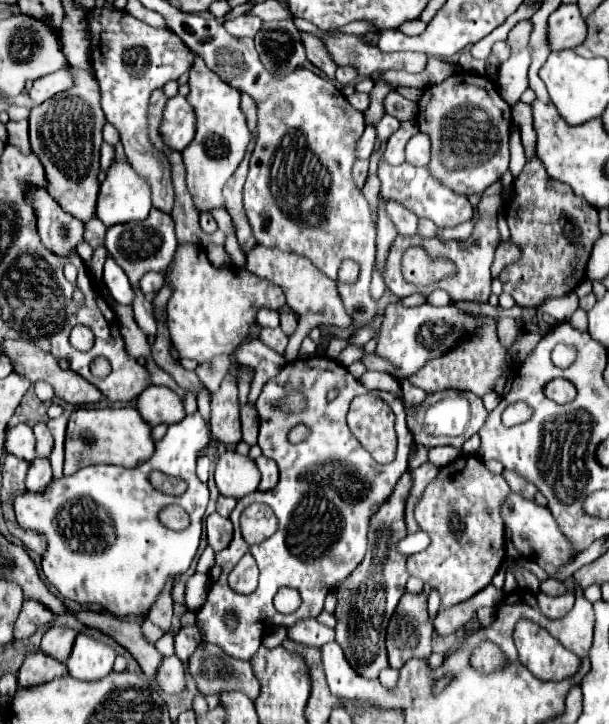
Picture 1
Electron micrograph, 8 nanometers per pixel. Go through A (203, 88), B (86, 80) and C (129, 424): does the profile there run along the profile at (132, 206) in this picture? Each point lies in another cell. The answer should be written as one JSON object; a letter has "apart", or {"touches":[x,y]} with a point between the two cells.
{"A":"apart","B":{"touches":[97,199]},"C":"apart"}

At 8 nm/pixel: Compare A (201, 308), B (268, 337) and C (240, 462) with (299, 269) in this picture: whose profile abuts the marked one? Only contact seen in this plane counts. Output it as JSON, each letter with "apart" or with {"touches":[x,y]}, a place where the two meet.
{"A":{"touches":[268,281]},"B":{"touches":[286,345]},"C":"apart"}

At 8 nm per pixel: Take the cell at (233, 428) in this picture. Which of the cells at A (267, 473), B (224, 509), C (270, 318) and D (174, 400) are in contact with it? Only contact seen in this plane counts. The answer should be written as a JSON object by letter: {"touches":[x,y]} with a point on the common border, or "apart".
{"A":"apart","B":"apart","C":"apart","D":"apart"}

